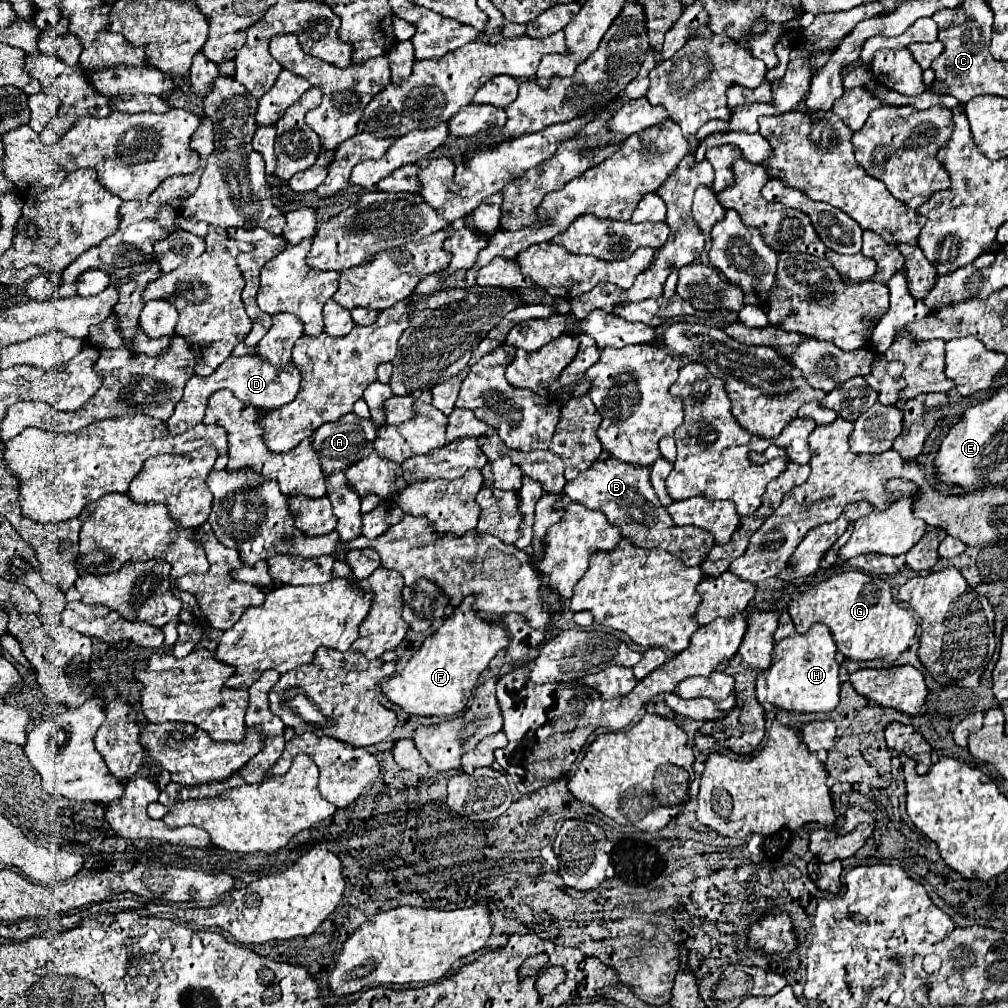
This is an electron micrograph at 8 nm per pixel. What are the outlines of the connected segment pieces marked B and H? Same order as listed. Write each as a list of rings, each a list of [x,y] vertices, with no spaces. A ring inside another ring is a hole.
[[[598,460],[594,466],[584,470],[584,474],[570,480],[564,486],[564,494],[582,506],[588,506],[590,510],[600,510],[608,522],[620,528],[622,536],[630,538],[636,546],[664,548],[680,558],[686,566],[700,566],[714,544],[712,534],[706,530],[700,530],[698,526],[676,526],[676,522],[672,522],[672,516],[666,508],[662,508],[650,484],[650,466],[630,466],[618,460]]]
[[[814,624],[806,634],[794,634],[776,642],[772,666],[758,674],[756,698],[790,712],[822,712],[828,714],[838,706],[838,662],[836,644],[824,624]]]

